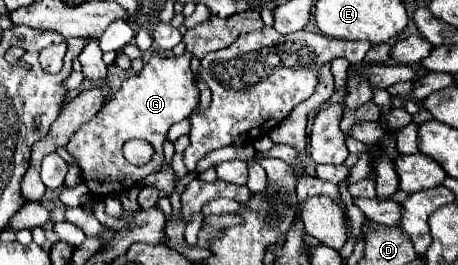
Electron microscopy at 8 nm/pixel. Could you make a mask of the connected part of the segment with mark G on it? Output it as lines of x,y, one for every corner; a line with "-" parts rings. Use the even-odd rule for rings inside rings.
189,51
181,57
151,57
145,63
143,71
125,79
113,99
107,101
103,109
71,137
67,151
79,163
83,181
93,195
121,193
123,189
139,183
145,175
157,173
161,169
165,161
163,143
167,129
173,123
187,119
199,105
199,89
195,87
195,75
189,67
191,57
193,55
-
129,139
145,139
155,147
151,163
135,167
123,159
121,147

